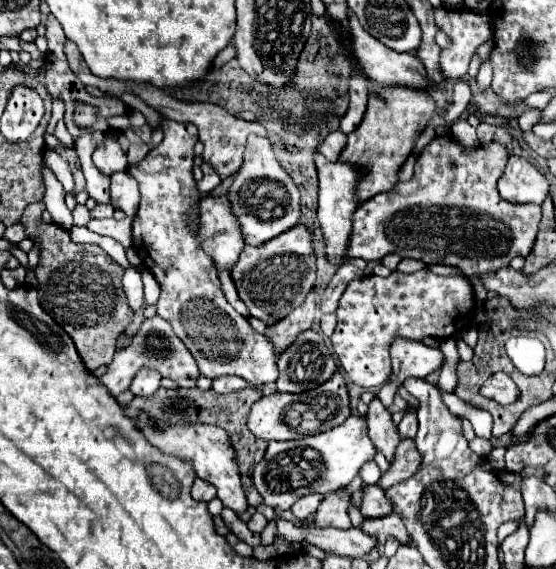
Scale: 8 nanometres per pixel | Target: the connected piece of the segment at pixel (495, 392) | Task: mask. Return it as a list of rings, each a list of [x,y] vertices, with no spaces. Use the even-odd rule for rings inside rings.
[[[496,372],[494,376],[490,376],[482,384],[480,392],[482,392],[482,396],[496,400],[498,404],[510,404],[510,402],[514,402],[518,398],[518,386],[504,372]]]

